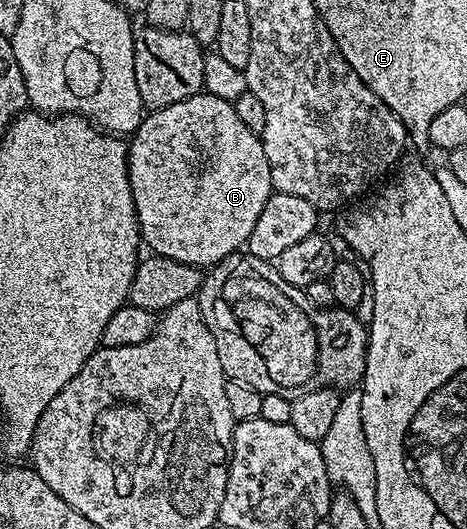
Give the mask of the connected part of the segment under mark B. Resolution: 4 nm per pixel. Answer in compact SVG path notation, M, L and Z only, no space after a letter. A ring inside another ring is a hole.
M205 90L198 92L192 98L184 98L184 102L172 102L172 106L153 109L143 119L140 127L129 137L126 157L128 158L128 174L132 186L132 202L136 206L141 243L145 247L147 244L150 247L149 251L155 256L172 258L181 264L191 264L194 268L206 270L235 255L252 234L252 226L256 226L256 218L260 218L260 210L264 210L264 202L268 202L272 191L268 154L264 154L261 135L248 130L248 126L244 126L244 122L240 122L231 101L216 98Z

